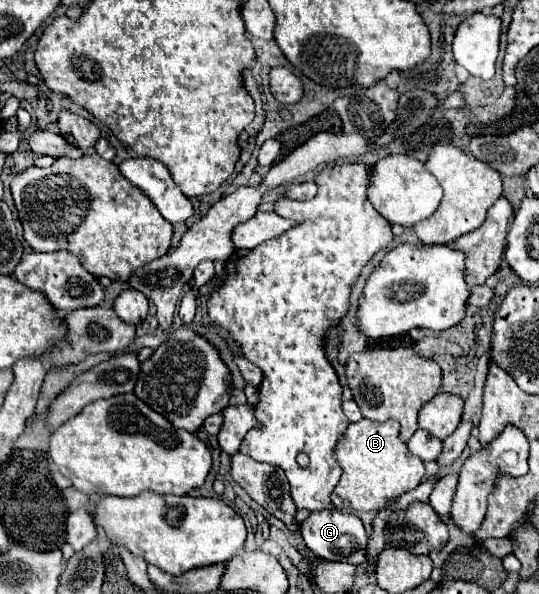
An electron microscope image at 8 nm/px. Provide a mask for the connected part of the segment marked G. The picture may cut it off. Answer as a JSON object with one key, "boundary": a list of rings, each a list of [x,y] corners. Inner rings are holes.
{"boundary":[[[321,510],[311,512],[311,516],[301,522],[301,534],[307,544],[307,548],[329,562],[341,560],[351,564],[363,564],[365,562],[365,546],[367,546],[367,532],[363,528],[363,522],[355,514],[345,514],[339,510]]]}

